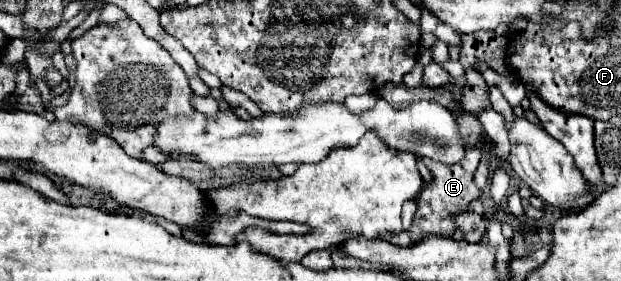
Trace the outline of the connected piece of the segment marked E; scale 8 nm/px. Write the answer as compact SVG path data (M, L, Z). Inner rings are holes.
M472 148L472 150L466 150L464 160L454 164L454 166L434 162L430 158L422 160L426 164L426 168L430 170L430 174L432 174L432 182L424 184L424 188L422 188L422 192L418 196L418 210L416 210L414 222L412 222L410 230L402 230L398 234L386 234L384 238L388 242L392 242L392 244L398 244L398 246L410 246L410 244L418 242L420 238L424 238L428 234L452 236L456 232L456 228L458 228L456 222L454 222L454 216L464 214L468 210L468 204L480 196L480 190L474 184L474 172L478 168L480 156L482 156L482 152L478 148Z

